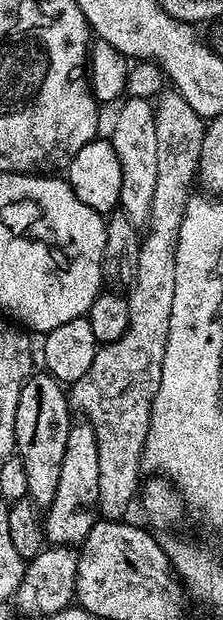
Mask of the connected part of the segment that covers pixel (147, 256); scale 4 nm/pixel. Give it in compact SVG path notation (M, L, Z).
M164 92L162 96L154 102L154 106L155 122L157 123L157 188L153 191L151 219L147 222L145 232L142 234L136 281L126 294L126 299L129 303L129 327L125 327L125 335L121 335L121 339L117 339L108 345L100 344L95 351L93 367L89 367L89 371L85 371L85 375L81 375L81 379L70 382L69 385L69 404L72 410L74 410L76 414L84 413L82 416L96 433L98 466L100 467L98 512L108 521L124 520L124 518L128 516L126 513L131 509L131 500L133 500L134 497L136 500L137 494L141 489L139 469L141 470L141 466L143 465L143 448L145 447L145 439L149 435L149 419L151 418L153 399L157 395L157 387L161 387L161 363L165 363L165 343L167 342L167 336L169 335L169 315L173 311L173 287L177 284L177 279L175 278L175 252L177 251L177 243L179 242L179 232L181 231L181 223L183 222L183 217L185 215L185 207L193 196L192 190L189 191L187 188L193 183L196 184L197 181L199 156L201 155L201 147L203 146L203 131L205 128L204 118L199 117L197 111L193 111L193 107L189 107L189 103L185 103L185 99L183 99L177 92Z

